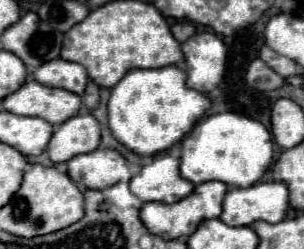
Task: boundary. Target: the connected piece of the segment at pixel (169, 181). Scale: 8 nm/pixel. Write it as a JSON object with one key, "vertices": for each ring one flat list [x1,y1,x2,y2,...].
{"vertices":[[168,153,152,157,152,161,130,179,130,191,144,203,176,203,190,195,192,189,194,185,188,179,182,179,178,171,178,159]]}

